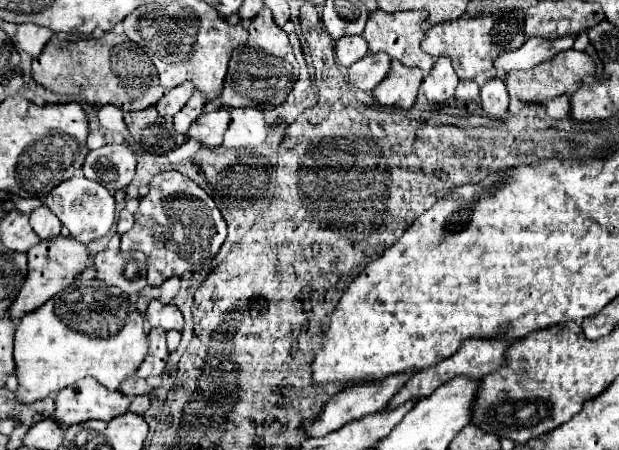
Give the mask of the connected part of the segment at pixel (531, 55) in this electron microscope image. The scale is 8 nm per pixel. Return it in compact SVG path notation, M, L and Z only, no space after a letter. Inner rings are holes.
M566 35L564 39L528 39L522 47L516 51L508 51L504 55L498 55L494 61L494 67L500 71L516 71L516 69L532 69L542 61L552 59L556 53L566 51L574 45L576 35Z

